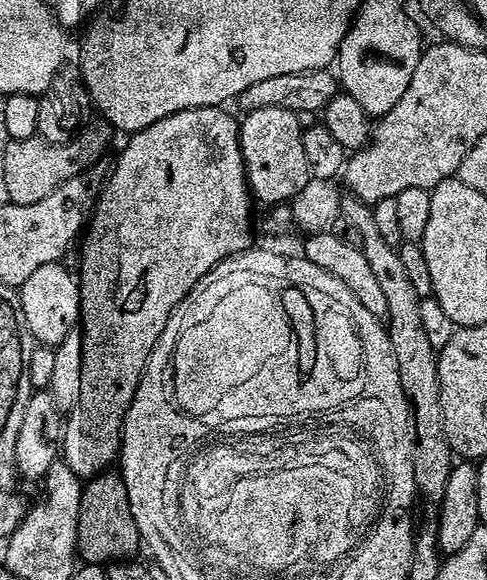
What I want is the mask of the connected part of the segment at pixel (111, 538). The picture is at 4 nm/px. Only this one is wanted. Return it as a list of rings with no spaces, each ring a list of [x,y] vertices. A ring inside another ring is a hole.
[[[103,472],[89,479],[82,488],[77,553],[86,564],[110,564],[115,560],[126,560],[140,546],[138,529],[132,520],[132,508],[128,504],[128,488],[124,488],[121,473],[110,473]]]

